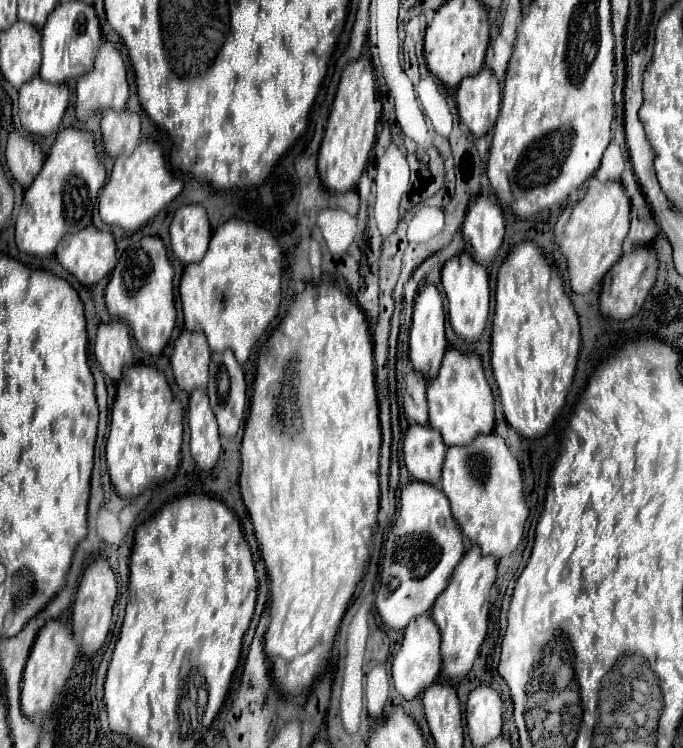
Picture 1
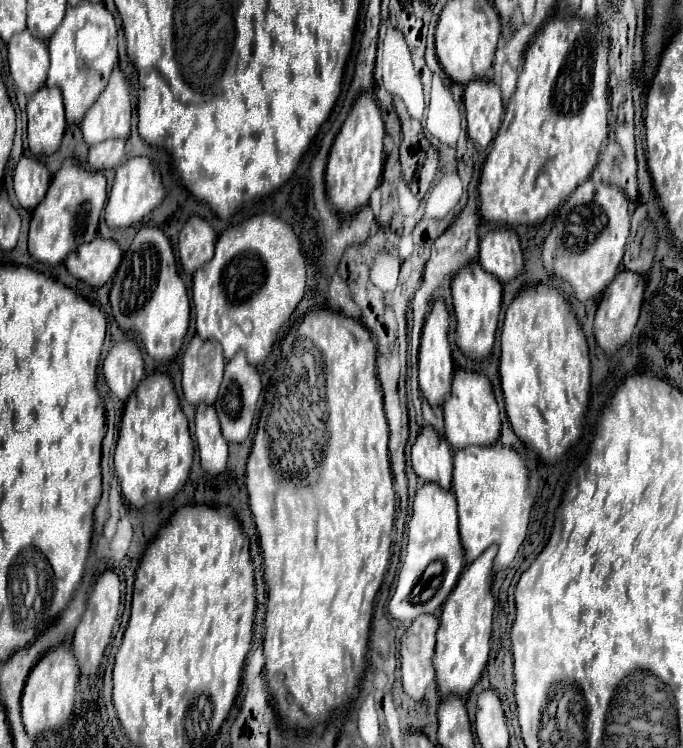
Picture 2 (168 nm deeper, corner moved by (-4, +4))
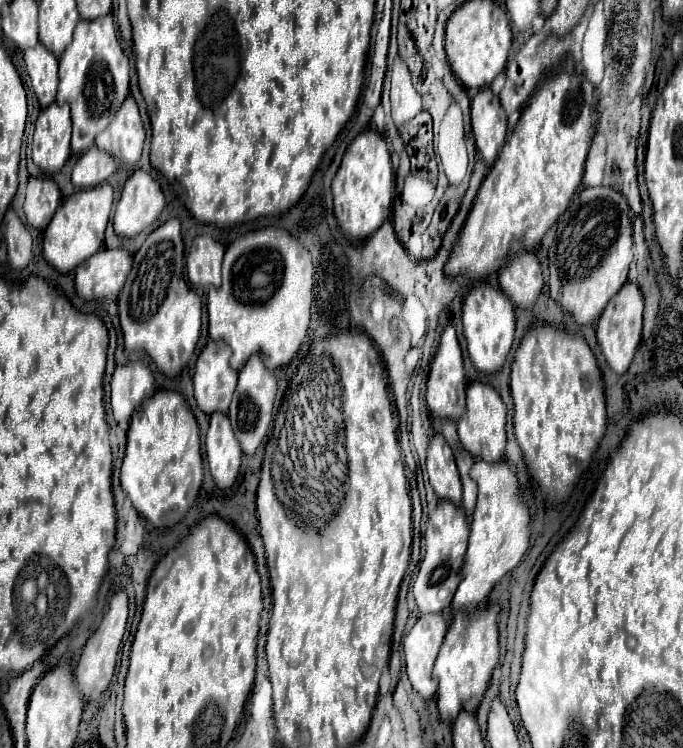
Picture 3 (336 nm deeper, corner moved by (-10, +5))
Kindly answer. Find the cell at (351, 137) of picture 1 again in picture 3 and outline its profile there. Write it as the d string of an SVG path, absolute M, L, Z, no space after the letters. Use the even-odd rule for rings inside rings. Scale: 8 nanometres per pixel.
M368 129L360 133L346 149L340 169L332 181L332 197L334 197L334 215L344 235L354 237L356 241L372 235L382 221L390 215L390 203L396 195L394 169L390 163L390 151L386 139Z

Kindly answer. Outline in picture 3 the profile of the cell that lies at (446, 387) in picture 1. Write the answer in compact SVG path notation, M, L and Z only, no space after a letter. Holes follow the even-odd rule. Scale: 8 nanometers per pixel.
M470 383L466 389L466 411L458 419L458 437L466 451L474 457L482 457L486 461L500 461L504 459L504 445L506 445L506 407L500 395L486 383Z

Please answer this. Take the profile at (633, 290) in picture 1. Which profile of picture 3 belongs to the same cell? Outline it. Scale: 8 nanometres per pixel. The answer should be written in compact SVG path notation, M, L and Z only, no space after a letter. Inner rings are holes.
M626 283L618 295L614 295L614 299L610 299L610 303L606 305L606 309L602 311L598 323L596 323L596 335L598 335L598 345L610 365L610 369L618 375L622 375L630 361L634 359L636 347L642 339L642 309L644 309L644 297L642 291L636 283Z

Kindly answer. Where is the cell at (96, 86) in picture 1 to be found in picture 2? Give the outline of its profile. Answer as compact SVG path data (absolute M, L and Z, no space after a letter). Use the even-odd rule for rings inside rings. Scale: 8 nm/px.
M120 68L112 72L108 88L100 94L100 100L86 112L82 120L82 134L88 146L96 146L108 138L130 138L130 84Z

